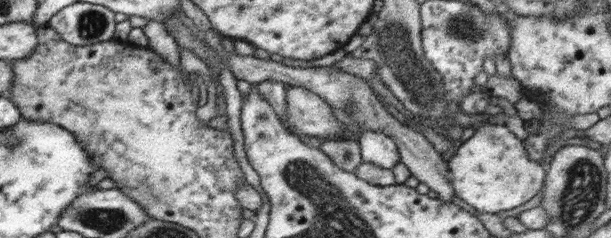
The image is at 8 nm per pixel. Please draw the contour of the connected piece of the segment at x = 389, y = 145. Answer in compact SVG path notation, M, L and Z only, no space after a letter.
M362 131L355 138L360 147L360 158L381 169L392 169L400 161L397 145L387 135L377 131Z

